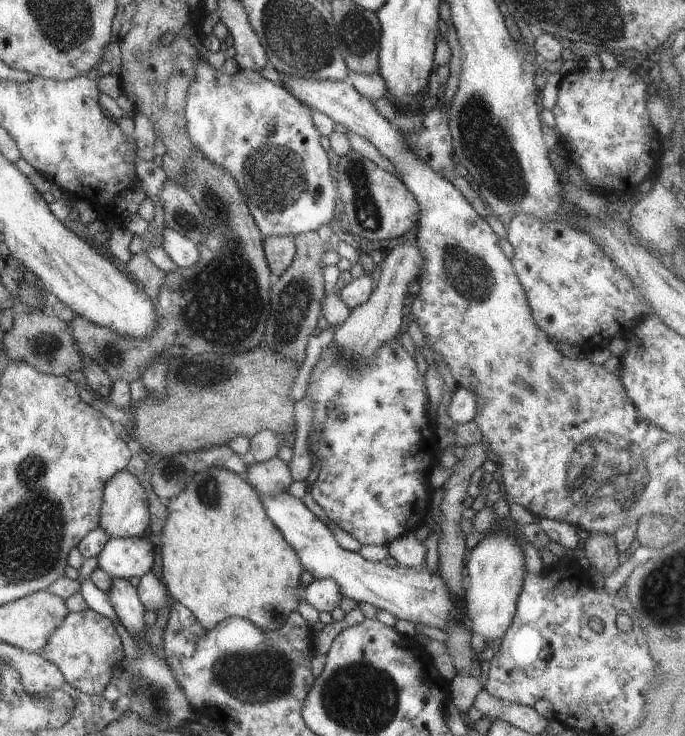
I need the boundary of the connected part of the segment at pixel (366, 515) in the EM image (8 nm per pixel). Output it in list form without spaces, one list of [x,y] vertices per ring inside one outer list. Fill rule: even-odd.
[[[393,339],[391,342],[381,344],[373,358],[369,358],[367,362],[353,362],[351,358],[343,358],[339,354],[339,350],[333,350],[331,345],[321,348],[317,362],[313,364],[311,372],[309,372],[309,380],[305,386],[305,398],[311,400],[313,404],[313,416],[311,416],[311,425],[307,433],[306,445],[311,450],[311,459],[313,463],[317,462],[319,472],[313,484],[307,486],[307,491],[311,495],[313,501],[323,510],[325,516],[331,520],[338,528],[353,536],[359,544],[369,544],[372,546],[387,546],[395,537],[405,533],[413,532],[413,530],[425,521],[430,509],[430,499],[432,497],[433,488],[426,482],[426,475],[430,468],[435,464],[434,457],[437,447],[437,435],[433,432],[433,428],[429,425],[429,415],[427,414],[428,400],[425,395],[425,376],[419,374],[417,364],[413,358],[407,354],[405,348],[401,346],[398,340]]]

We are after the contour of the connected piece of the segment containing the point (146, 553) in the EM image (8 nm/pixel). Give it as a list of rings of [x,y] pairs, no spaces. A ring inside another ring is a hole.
[[[149,533],[139,538],[113,537],[96,556],[97,566],[111,578],[140,578],[151,570],[154,552]]]

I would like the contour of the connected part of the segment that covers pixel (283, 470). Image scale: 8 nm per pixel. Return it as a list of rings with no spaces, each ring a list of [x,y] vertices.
[[[277,456],[263,462],[250,462],[243,477],[260,496],[285,493],[289,484],[293,482],[287,463]]]

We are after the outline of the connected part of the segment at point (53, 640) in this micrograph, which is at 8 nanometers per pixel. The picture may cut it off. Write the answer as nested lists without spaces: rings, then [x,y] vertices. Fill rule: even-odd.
[[[89,608],[83,612],[68,612],[39,653],[60,670],[69,686],[88,695],[101,695],[111,680],[111,668],[124,658],[114,624]]]

